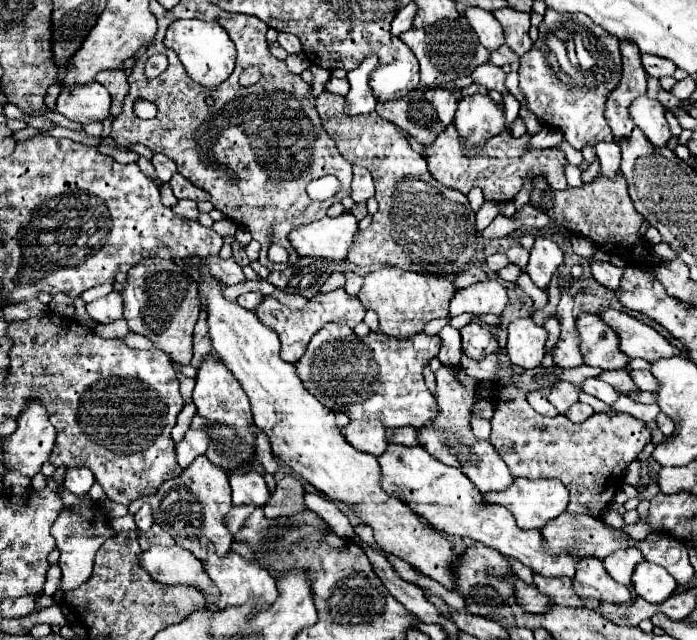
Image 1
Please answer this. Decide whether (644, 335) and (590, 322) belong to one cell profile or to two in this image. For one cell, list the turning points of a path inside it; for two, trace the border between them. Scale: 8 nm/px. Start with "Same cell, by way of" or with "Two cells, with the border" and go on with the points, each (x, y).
Two cells, with the border (600, 314), (601, 319), (604, 319), (610, 326), (613, 326), (613, 329), (616, 329), (620, 348), (625, 355), (631, 358)

